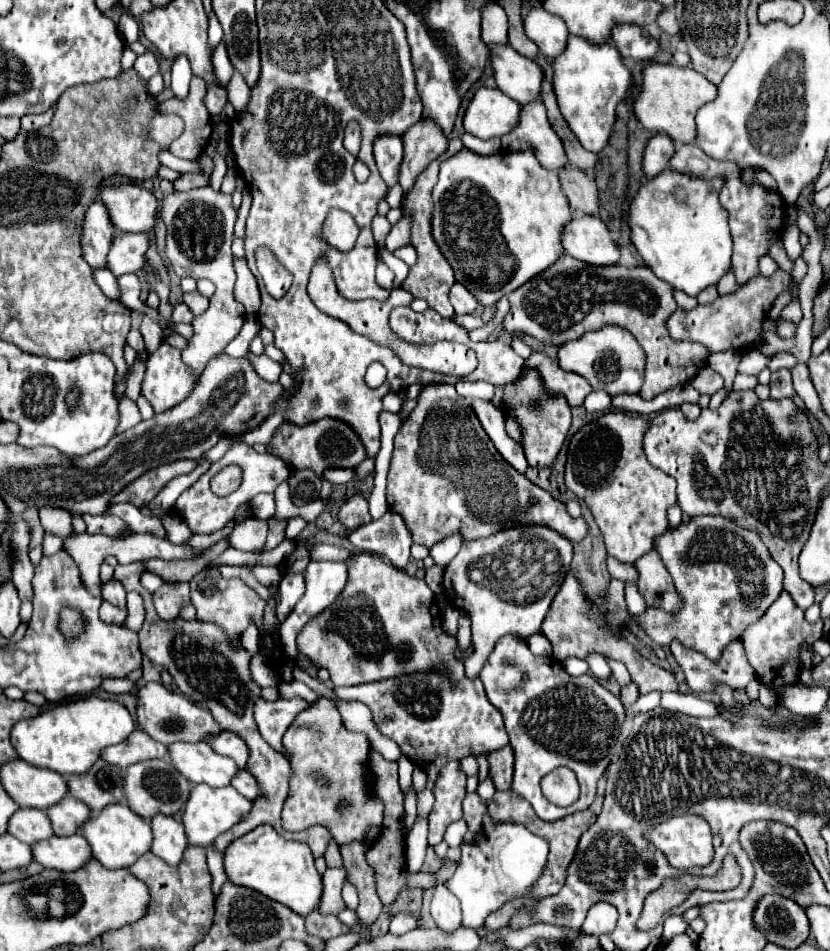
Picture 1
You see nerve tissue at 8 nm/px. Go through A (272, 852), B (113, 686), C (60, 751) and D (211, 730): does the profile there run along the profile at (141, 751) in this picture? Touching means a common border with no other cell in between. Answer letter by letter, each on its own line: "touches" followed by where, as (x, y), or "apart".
A: apart
B: apart
C: touches (118, 743)
D: touches (152, 737)

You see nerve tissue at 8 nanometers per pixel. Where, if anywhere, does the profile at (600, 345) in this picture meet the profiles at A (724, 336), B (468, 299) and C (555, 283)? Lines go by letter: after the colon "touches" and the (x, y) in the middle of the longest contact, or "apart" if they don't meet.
A: apart
B: apart
C: touches (626, 330)

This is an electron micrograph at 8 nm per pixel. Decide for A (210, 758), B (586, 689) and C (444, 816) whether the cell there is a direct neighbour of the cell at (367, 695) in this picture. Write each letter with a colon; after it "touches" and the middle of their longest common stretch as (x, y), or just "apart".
A: apart
B: touches (496, 708)
C: touches (435, 782)

